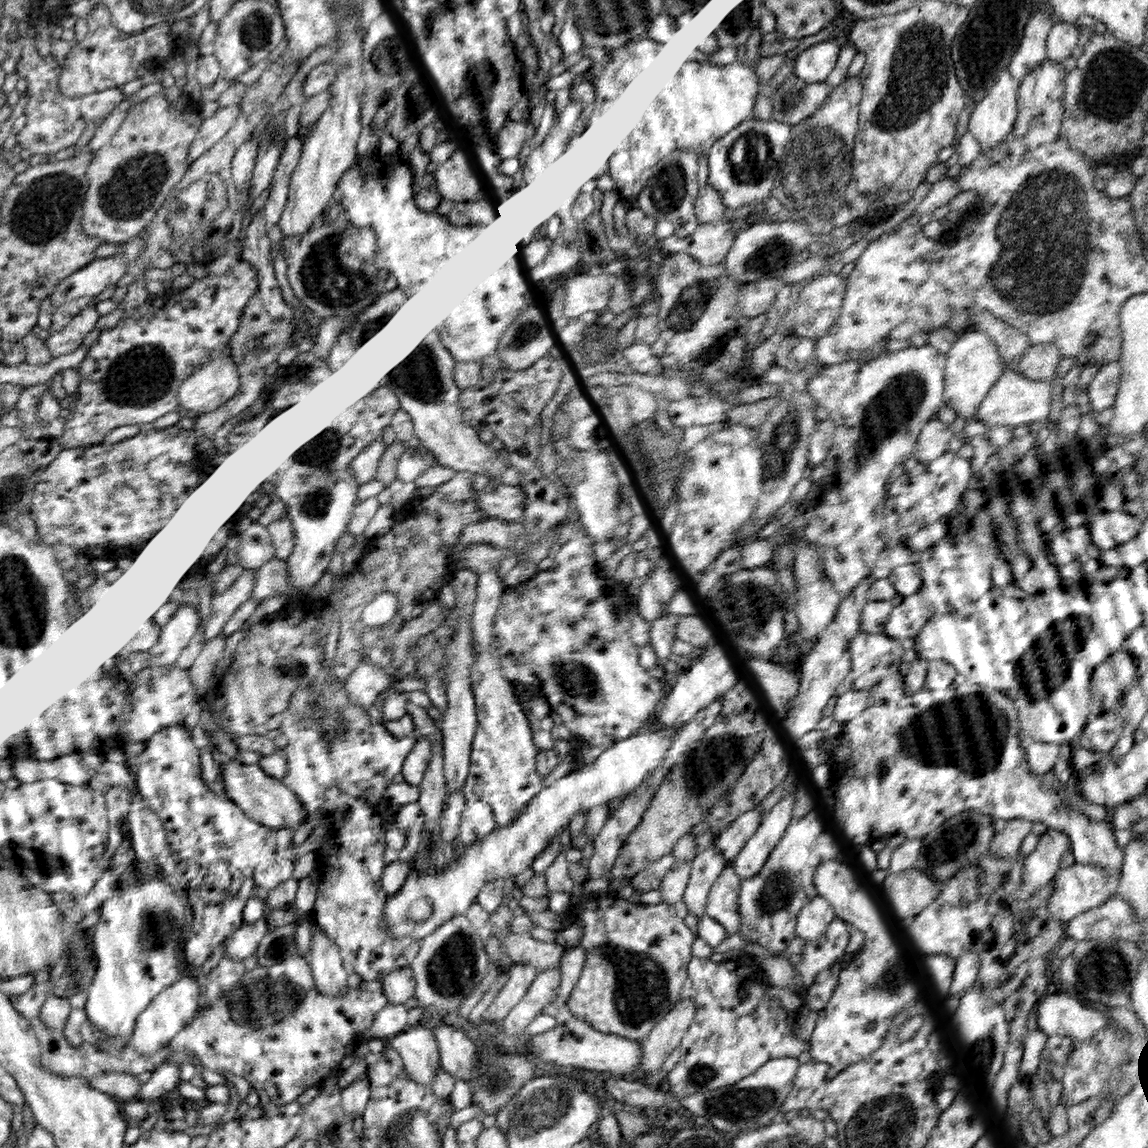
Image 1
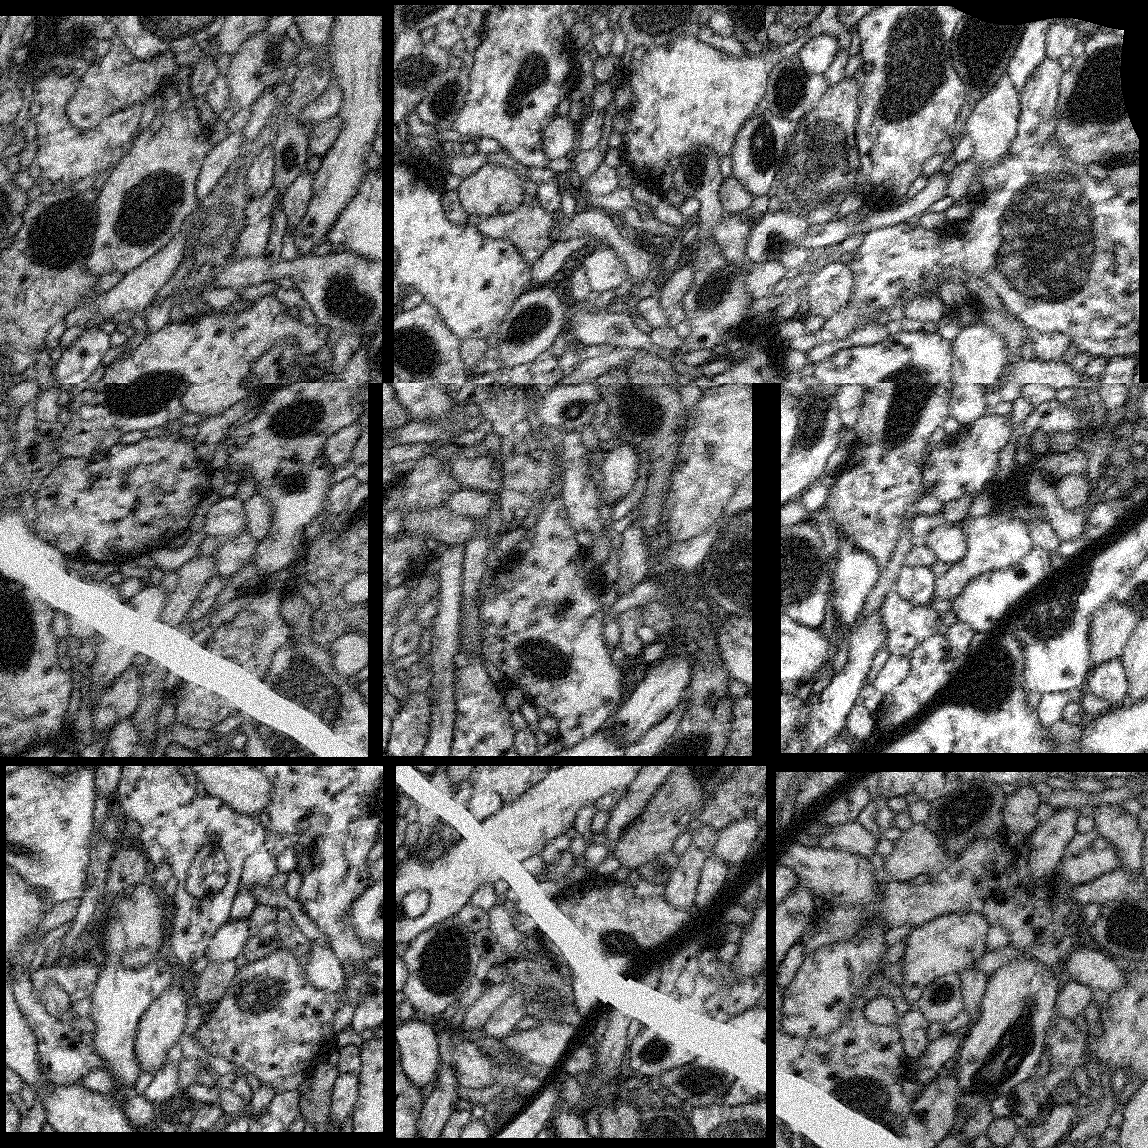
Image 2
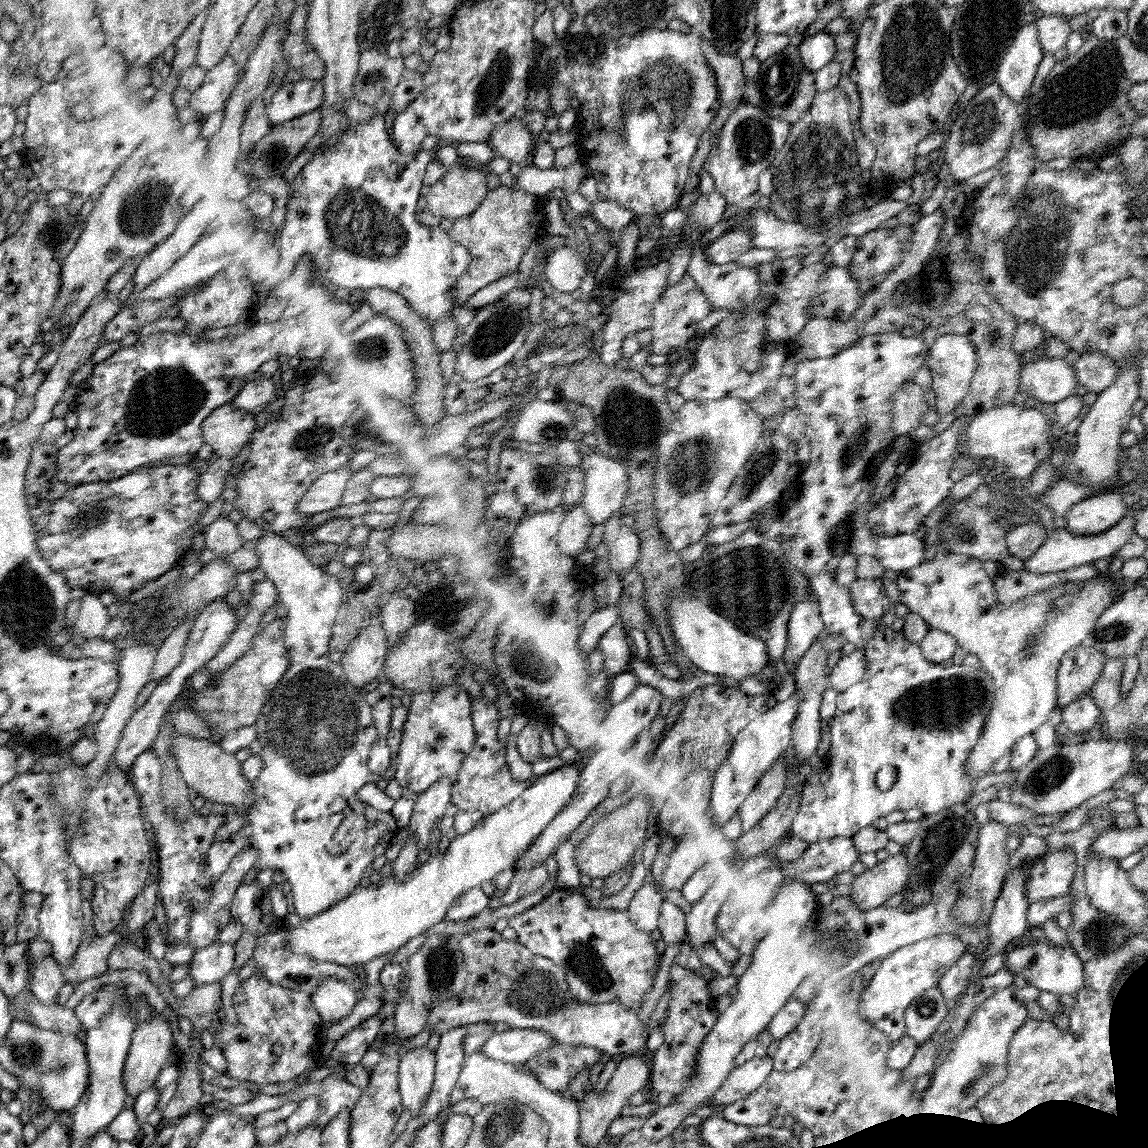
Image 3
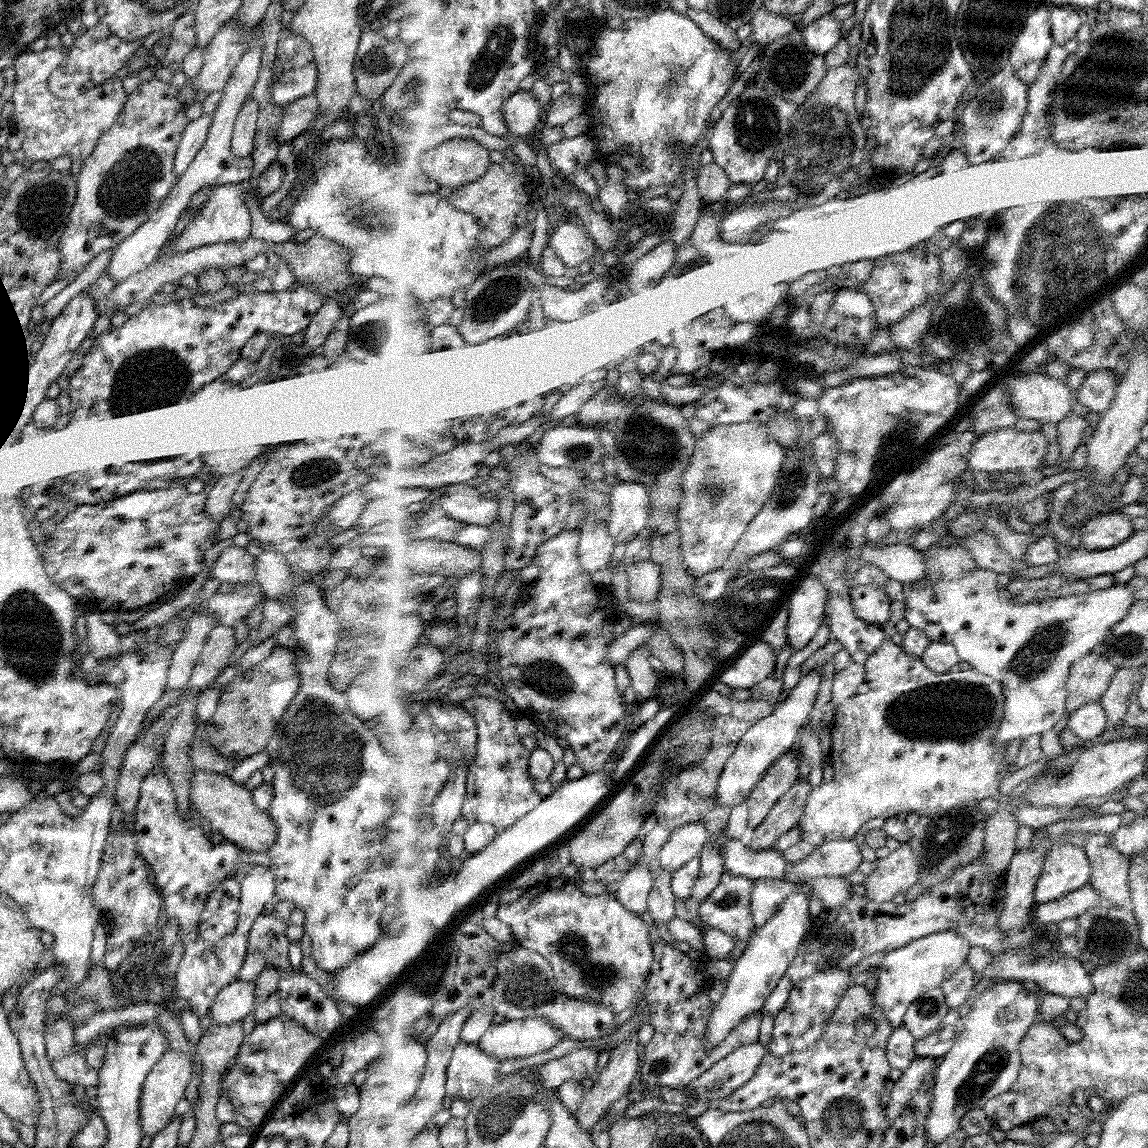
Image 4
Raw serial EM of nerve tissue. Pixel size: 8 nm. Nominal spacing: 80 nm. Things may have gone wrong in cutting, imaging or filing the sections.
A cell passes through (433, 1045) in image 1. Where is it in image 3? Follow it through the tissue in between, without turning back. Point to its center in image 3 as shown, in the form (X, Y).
(418, 1068)

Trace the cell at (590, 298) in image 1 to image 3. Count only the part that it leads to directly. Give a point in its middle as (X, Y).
(563, 268)

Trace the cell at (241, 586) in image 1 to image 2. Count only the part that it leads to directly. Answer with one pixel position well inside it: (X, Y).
(192, 577)

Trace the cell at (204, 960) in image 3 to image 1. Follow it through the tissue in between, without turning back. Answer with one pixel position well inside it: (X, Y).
(246, 942)

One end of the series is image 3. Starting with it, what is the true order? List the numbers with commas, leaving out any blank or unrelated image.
3, 4, 2, 1

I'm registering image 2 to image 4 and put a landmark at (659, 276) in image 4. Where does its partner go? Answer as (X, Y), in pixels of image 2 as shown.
(684, 296)

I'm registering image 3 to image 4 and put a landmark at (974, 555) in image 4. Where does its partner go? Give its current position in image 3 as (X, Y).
(970, 540)

